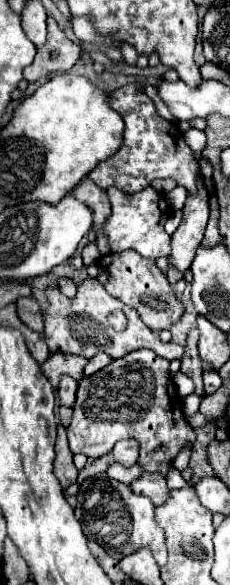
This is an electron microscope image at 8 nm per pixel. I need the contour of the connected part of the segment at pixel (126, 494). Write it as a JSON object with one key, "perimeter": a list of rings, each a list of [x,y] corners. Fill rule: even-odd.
{"perimeter":[[[105,474],[81,480],[77,492],[75,518],[81,522],[85,536],[89,540],[99,542],[105,548],[105,552],[115,560],[121,560],[123,556],[143,546],[149,546],[159,566],[167,562],[163,528],[159,528],[155,520],[155,506],[151,504],[151,500],[147,500],[147,496],[133,494],[129,486],[119,484],[117,480],[111,480]]]}

